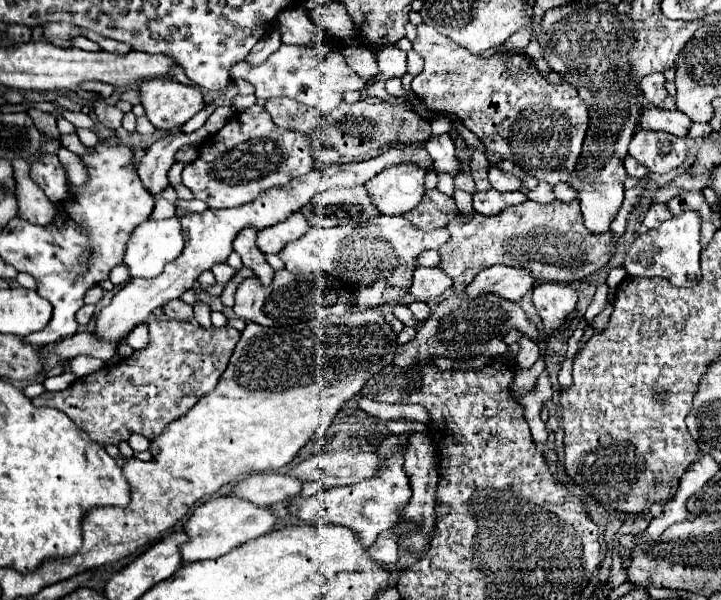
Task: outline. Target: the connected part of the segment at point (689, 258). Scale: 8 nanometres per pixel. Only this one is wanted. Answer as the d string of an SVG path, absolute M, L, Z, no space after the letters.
M687 210L671 220L665 220L659 228L641 234L627 252L625 270L631 276L647 278L667 278L673 286L693 288L701 280L699 254L701 254L701 214L697 210Z

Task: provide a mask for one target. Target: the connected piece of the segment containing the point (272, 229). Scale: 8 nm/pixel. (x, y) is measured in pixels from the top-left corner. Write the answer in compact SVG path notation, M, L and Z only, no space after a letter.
M293 212L287 220L275 224L275 226L269 226L265 230L259 230L257 232L257 246L265 254L271 254L271 252L277 254L285 248L285 244L305 236L309 230L311 230L309 220L301 212Z

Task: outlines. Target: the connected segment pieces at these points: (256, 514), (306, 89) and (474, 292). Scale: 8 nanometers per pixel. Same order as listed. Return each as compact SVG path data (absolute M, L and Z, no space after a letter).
M237 496L213 498L209 502L197 506L193 510L189 522L185 524L185 532L189 534L189 542L181 548L185 564L223 556L229 550L233 550L235 546L247 542L247 530L251 534L257 532L257 536L263 536L273 530L275 522L277 522L277 516L267 506L253 504L253 502L249 502L245 498L237 498Z
M325 36L325 48L281 44L279 50L273 52L261 66L249 66L245 62L233 66L231 78L249 80L255 86L257 98L287 96L291 100L295 98L303 104L311 104L319 110L325 110L325 114L335 110L343 102L343 94L347 90L361 90L365 86L363 78L359 78L345 62L341 48L331 44L331 36Z
M495 264L475 276L475 280L467 286L467 294L477 298L481 294L501 294L501 298L509 298L511 302L519 302L533 286L535 276L529 270L501 266Z

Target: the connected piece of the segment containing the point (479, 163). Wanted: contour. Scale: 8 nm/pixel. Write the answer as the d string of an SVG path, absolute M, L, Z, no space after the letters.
M477 152L473 154L477 158L471 158L470 169L471 175L476 185L476 190L479 192L484 192L491 189L491 184L489 184L489 178L487 178L487 170L489 170L489 160L485 158L483 152Z

